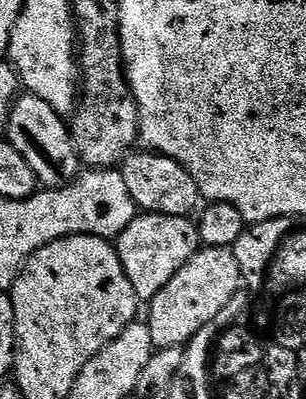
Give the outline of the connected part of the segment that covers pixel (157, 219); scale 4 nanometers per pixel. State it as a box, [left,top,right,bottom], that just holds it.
[115,214,200,303]

